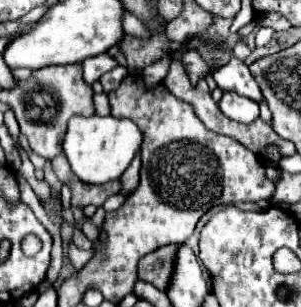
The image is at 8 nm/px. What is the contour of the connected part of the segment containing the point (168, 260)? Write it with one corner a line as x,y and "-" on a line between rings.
163,246
143,256
137,266
139,280
145,280
155,288
165,290
169,284
169,276
173,272
173,252
175,252
175,246

